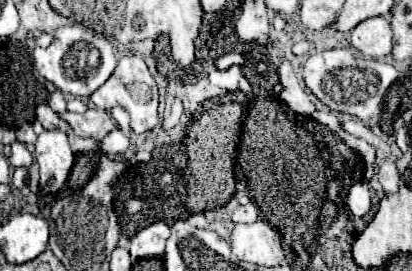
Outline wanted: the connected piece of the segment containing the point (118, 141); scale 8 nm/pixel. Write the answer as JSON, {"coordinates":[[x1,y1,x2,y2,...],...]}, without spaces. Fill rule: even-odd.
{"coordinates":[[116,127,114,131,110,131,106,135,106,139,100,145,108,155,120,155,128,149,128,143,130,143,130,139,124,135,124,131,120,127]]}

